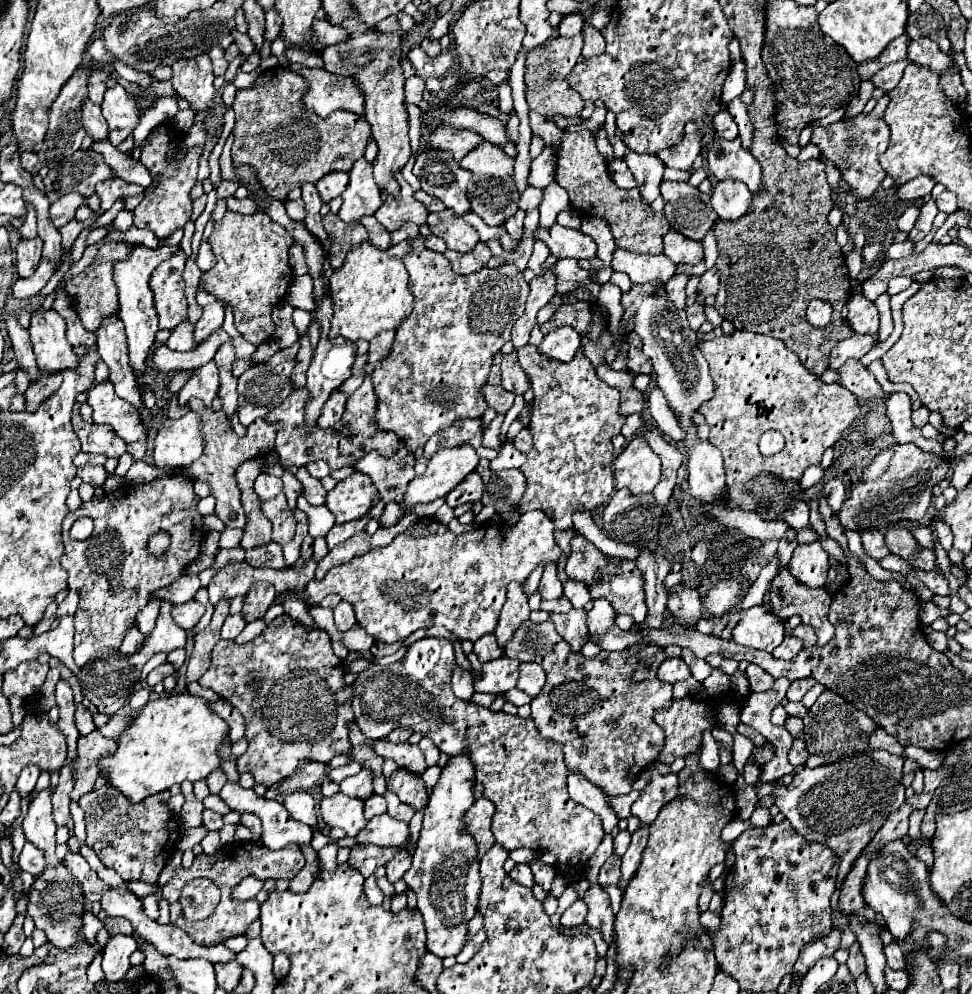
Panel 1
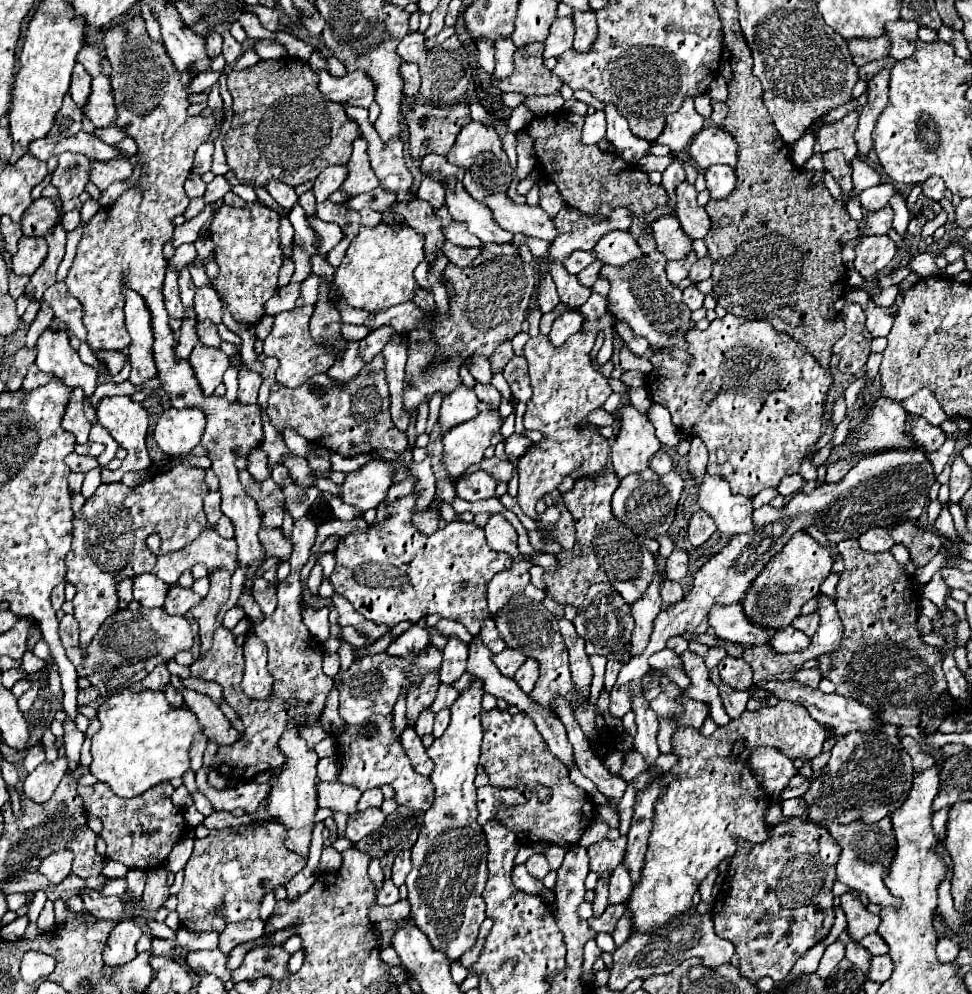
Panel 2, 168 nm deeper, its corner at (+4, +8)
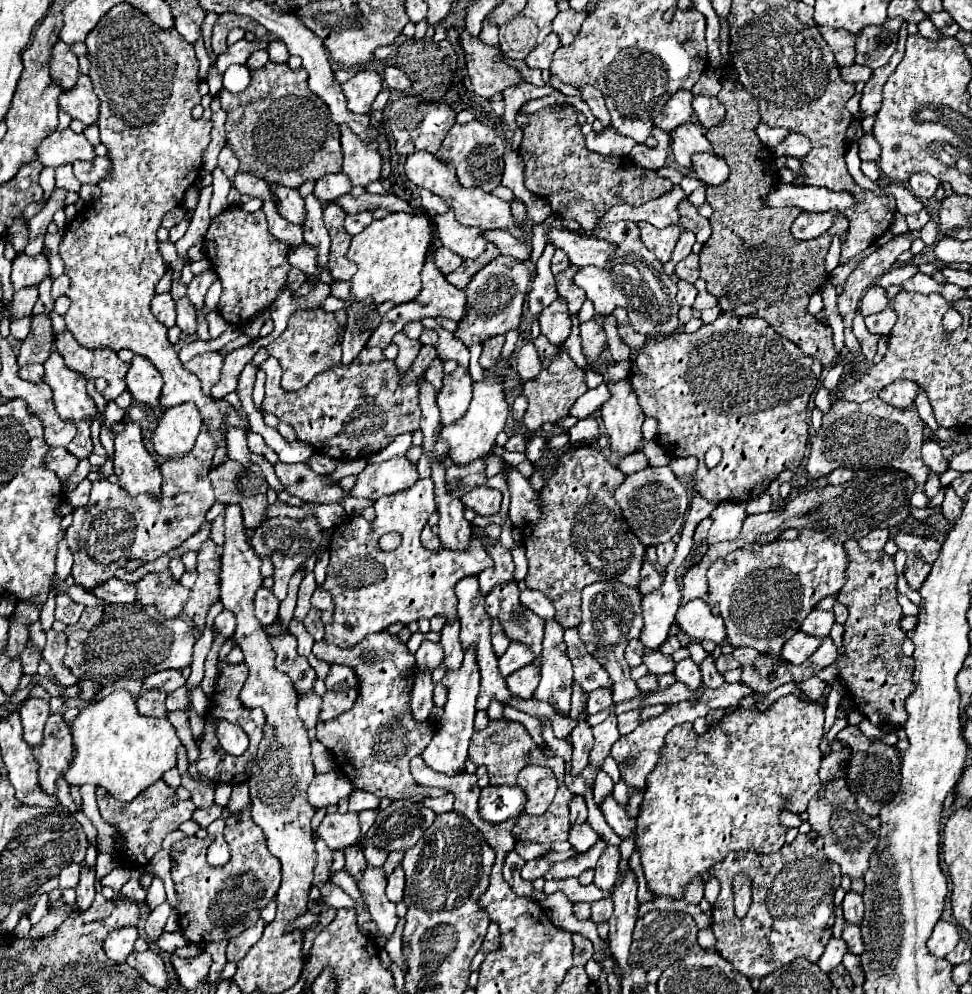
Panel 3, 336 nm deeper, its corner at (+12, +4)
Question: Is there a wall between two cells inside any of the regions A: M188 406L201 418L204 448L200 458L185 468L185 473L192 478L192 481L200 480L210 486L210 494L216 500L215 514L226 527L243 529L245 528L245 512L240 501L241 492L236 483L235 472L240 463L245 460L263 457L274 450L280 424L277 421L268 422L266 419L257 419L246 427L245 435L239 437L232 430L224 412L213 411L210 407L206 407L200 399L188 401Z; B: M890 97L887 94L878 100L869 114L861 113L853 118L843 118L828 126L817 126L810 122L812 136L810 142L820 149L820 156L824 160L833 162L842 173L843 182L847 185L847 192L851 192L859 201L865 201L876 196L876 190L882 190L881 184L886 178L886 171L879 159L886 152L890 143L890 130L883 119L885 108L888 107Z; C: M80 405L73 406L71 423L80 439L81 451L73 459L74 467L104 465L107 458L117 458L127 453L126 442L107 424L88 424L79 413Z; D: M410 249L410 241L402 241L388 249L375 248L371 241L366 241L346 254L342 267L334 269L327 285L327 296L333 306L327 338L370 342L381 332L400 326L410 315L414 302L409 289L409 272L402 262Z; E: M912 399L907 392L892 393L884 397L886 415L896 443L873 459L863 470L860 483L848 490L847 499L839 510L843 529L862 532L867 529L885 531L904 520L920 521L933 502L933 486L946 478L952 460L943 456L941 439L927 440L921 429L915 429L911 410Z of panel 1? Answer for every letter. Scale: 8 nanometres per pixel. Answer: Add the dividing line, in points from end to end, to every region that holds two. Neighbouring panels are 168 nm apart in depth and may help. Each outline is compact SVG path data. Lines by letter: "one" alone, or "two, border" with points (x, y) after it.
A: one
B: one
C: two, border (80, 451), (101, 453), (107, 457)
D: one
E: two, border (896, 443), (910, 442), (924, 450), (942, 455)

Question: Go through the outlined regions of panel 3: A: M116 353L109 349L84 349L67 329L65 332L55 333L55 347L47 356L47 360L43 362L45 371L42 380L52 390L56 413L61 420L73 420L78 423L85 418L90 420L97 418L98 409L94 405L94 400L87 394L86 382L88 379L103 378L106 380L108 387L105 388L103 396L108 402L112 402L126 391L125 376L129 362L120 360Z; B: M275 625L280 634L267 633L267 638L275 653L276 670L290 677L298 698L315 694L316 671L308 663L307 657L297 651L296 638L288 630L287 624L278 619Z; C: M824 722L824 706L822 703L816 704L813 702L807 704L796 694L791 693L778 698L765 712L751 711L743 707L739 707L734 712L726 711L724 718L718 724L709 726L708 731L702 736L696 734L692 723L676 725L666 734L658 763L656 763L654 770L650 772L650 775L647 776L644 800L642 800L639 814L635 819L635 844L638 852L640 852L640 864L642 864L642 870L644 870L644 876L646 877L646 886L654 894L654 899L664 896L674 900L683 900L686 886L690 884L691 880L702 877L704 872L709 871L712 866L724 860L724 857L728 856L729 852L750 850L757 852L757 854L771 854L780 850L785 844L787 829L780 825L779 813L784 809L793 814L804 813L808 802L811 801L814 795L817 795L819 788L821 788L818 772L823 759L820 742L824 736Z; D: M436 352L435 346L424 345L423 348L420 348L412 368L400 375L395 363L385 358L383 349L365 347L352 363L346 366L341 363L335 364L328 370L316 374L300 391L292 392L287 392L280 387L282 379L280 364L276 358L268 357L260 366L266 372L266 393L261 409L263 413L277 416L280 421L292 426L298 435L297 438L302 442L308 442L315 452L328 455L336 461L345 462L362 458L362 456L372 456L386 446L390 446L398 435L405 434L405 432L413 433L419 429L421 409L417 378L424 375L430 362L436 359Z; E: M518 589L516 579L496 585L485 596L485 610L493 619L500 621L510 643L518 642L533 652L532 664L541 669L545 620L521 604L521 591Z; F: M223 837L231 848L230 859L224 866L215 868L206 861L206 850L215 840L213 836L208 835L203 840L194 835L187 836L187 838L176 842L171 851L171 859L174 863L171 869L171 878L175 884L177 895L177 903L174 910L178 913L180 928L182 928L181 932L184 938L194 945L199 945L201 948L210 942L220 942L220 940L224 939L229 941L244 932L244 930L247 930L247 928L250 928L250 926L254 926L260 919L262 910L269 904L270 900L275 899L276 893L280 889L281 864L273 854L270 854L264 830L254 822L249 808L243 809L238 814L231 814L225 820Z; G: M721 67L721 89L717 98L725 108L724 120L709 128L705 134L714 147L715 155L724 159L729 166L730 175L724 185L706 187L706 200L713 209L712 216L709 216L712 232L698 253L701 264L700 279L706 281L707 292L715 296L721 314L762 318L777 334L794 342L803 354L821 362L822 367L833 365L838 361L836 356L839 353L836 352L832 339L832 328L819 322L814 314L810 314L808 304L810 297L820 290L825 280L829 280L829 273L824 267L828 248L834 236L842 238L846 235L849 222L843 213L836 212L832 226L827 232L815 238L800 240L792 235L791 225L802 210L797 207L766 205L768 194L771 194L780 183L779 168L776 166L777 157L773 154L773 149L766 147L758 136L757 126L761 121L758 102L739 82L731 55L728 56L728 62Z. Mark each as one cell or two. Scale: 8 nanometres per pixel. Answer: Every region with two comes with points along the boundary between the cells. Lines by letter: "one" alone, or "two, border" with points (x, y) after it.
A: two, border (54, 347), (71, 369), (79, 371), (87, 379)
B: one
C: one
D: one
E: one
F: one
G: one

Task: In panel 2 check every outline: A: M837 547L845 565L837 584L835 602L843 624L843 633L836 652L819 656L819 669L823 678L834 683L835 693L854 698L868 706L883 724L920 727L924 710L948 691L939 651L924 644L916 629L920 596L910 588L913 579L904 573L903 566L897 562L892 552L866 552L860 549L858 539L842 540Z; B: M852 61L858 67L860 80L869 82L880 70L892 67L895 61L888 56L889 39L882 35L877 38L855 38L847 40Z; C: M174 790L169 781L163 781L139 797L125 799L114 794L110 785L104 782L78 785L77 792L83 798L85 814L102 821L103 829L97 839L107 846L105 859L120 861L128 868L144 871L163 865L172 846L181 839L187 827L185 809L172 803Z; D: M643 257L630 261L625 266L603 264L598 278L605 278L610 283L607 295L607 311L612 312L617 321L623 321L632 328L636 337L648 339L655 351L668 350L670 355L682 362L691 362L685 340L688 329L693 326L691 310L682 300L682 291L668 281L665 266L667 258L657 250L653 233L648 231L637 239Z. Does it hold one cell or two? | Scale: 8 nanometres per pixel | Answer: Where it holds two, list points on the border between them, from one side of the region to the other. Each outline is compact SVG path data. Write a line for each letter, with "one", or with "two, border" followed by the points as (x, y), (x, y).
A: one
B: two, border (887, 56), (867, 61), (858, 67)
C: one
D: one

